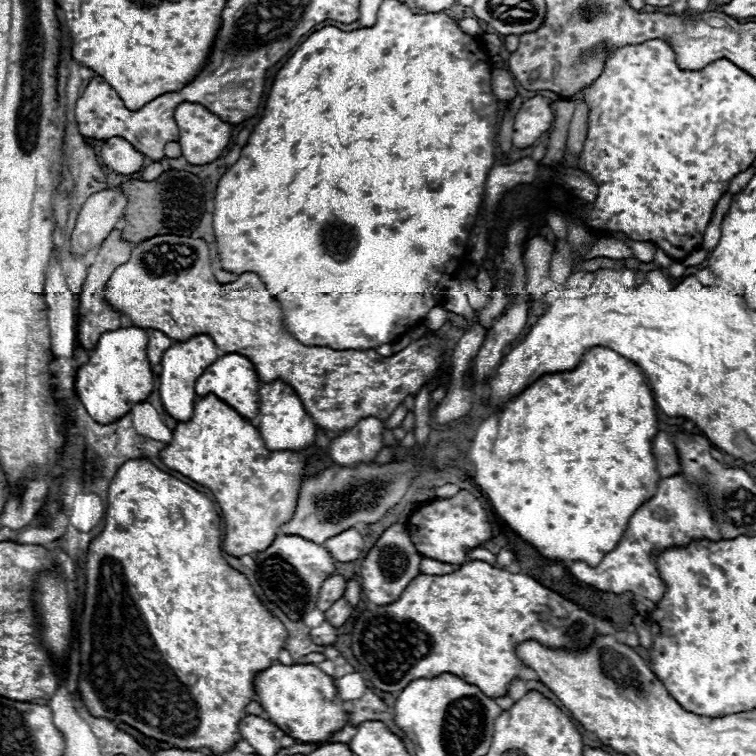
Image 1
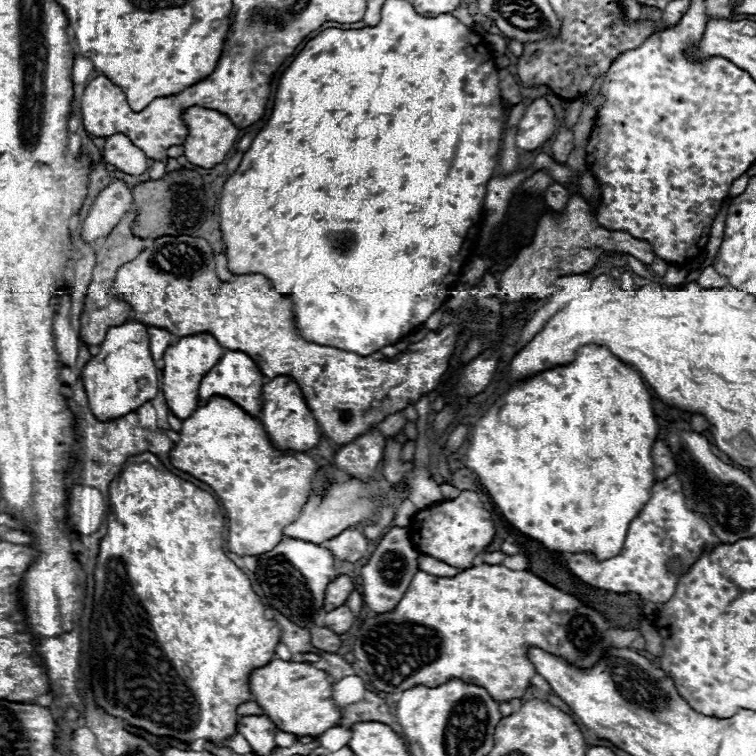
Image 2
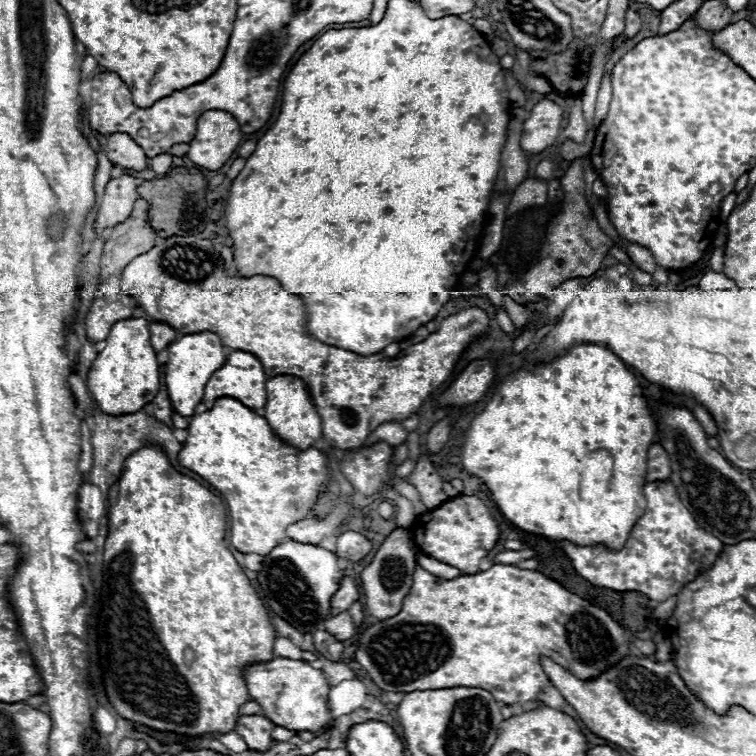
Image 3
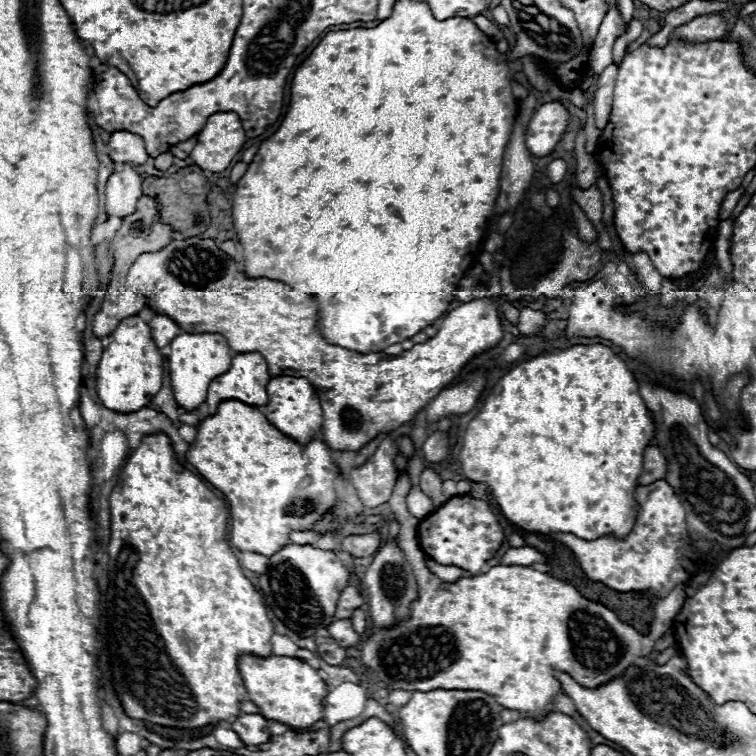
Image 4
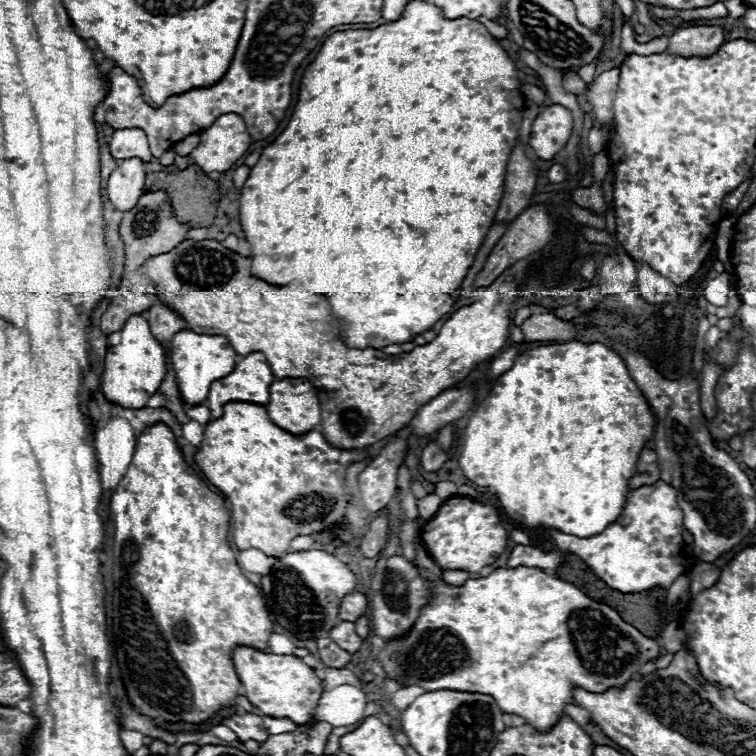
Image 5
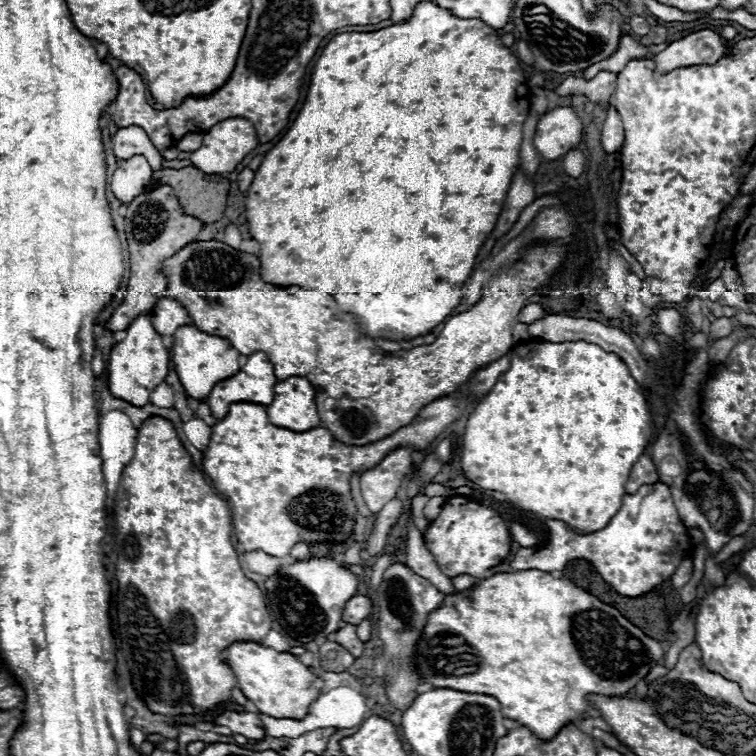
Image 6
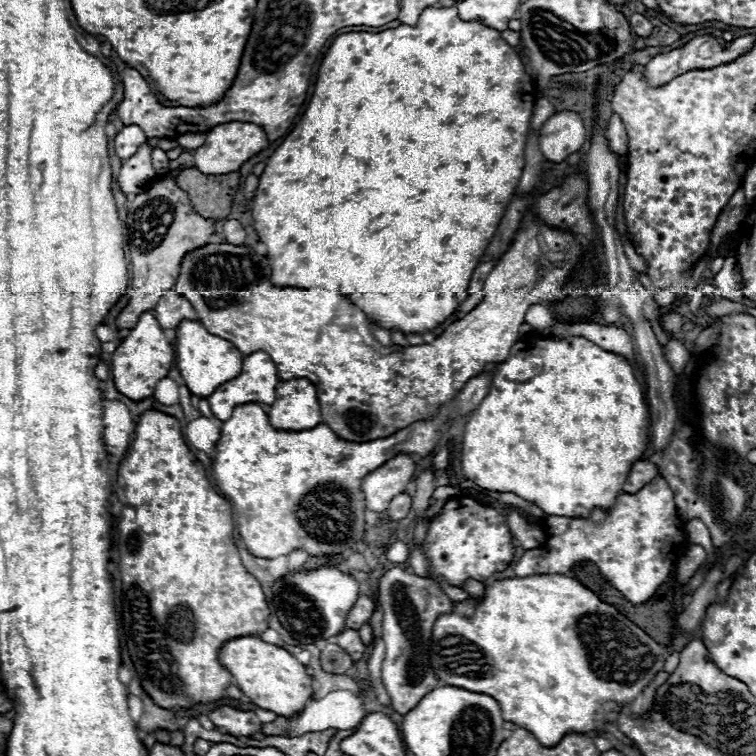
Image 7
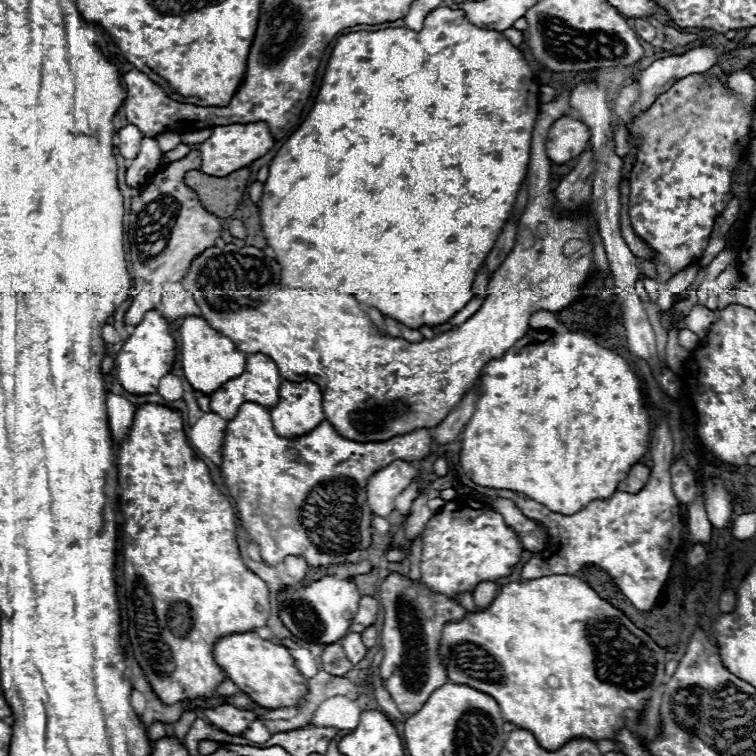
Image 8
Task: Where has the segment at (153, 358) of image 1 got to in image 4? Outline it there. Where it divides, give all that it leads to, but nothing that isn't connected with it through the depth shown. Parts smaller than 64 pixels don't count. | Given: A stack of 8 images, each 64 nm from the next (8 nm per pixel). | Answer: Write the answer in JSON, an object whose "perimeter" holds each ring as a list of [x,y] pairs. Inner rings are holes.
{"perimeter":[[[152,308],[140,310],[138,316],[148,322],[150,330],[152,330],[152,338],[154,338],[154,342],[156,342],[158,348],[168,346],[178,334],[182,334],[182,328],[172,318],[168,318],[166,314],[158,314]]]}

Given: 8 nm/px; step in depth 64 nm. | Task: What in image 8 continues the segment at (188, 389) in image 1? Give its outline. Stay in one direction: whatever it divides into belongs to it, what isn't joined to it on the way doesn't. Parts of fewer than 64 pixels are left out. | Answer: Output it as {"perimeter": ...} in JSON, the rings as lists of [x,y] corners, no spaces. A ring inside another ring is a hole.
{"perimeter":[[[186,316],[180,326],[180,354],[182,354],[182,368],[184,376],[194,390],[204,394],[212,394],[224,380],[232,380],[232,376],[240,376],[244,372],[246,354],[240,352],[232,340],[224,334],[214,330],[204,318],[200,316]]]}

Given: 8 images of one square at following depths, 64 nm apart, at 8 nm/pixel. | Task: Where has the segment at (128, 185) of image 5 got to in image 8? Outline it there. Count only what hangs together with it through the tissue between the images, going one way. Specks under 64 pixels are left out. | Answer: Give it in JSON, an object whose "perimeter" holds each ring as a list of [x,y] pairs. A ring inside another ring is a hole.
{"perimeter":[[[142,136],[140,142],[140,154],[138,158],[128,166],[126,172],[126,182],[132,188],[140,188],[142,184],[148,182],[148,178],[158,170],[162,158],[162,150],[156,142],[156,136]]]}

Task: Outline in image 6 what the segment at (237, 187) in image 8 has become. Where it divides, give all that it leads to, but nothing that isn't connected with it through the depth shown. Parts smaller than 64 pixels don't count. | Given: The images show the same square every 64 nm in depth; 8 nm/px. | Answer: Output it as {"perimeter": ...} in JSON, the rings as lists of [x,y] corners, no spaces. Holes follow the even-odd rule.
{"perimeter":[[[188,166],[188,168],[182,168],[182,170],[160,170],[160,172],[154,172],[152,186],[162,186],[162,184],[172,186],[176,196],[180,198],[180,204],[184,206],[184,212],[190,214],[190,216],[200,218],[204,224],[212,224],[212,222],[220,220],[224,210],[226,210],[230,180],[224,178],[224,176],[204,174],[202,170],[198,170],[194,166]]]}

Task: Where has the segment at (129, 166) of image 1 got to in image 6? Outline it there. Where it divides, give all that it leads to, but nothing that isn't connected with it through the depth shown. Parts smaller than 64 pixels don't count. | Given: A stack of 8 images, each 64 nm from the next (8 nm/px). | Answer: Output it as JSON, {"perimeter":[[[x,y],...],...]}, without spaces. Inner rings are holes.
{"perimeter":[[[140,126],[120,128],[112,136],[112,148],[114,148],[116,158],[120,158],[120,160],[128,160],[128,156],[142,154],[142,156],[148,158],[148,163],[153,171],[162,169],[162,163],[164,162],[162,154],[152,146],[148,134]]]}

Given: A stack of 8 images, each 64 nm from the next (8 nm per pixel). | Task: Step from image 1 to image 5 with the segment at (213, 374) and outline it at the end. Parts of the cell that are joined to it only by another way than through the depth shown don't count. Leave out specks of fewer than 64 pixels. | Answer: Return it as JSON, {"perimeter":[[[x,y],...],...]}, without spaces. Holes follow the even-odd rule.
{"perimeter":[[[252,352],[236,364],[234,372],[212,382],[206,398],[206,406],[210,408],[212,418],[220,418],[222,408],[228,402],[268,404],[272,382],[274,382],[274,374],[264,354]]]}

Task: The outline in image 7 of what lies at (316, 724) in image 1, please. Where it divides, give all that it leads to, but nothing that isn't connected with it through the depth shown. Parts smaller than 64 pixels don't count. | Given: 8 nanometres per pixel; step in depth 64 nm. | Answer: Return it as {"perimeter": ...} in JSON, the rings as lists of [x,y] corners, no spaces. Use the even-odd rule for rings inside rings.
{"perimeter":[[[238,636],[238,638],[232,638],[228,642],[222,644],[220,652],[218,652],[218,660],[220,664],[232,674],[234,678],[234,684],[260,708],[264,710],[270,710],[270,712],[276,712],[280,716],[294,716],[298,712],[304,710],[306,702],[312,698],[312,676],[306,674],[304,666],[284,648],[280,646],[274,646],[274,644],[268,644],[264,640],[260,640],[258,636]]]}

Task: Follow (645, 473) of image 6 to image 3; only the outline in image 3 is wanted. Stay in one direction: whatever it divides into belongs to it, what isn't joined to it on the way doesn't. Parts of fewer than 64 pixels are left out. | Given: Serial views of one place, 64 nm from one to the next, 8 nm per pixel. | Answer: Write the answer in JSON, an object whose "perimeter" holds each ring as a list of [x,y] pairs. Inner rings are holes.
{"perimeter":[[[652,444],[648,448],[648,472],[646,482],[654,480],[666,480],[670,476],[670,460],[666,450],[660,444]]]}

